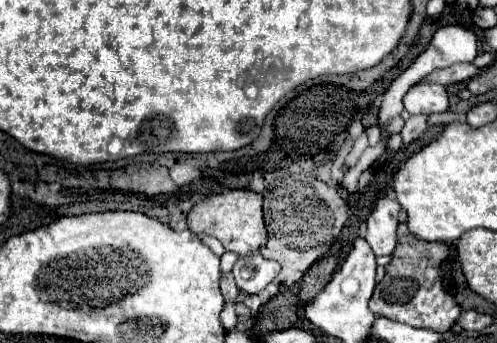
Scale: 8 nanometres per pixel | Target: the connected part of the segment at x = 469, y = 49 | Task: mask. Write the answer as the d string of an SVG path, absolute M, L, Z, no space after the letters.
M462 25L440 27L440 29L434 33L434 37L432 37L428 49L426 49L422 55L418 55L418 59L416 59L398 79L394 79L392 85L390 85L390 89L384 93L384 101L382 101L382 107L380 107L380 113L378 113L378 127L384 129L394 117L398 117L398 115L404 111L404 107L402 107L402 97L406 95L406 91L408 91L416 81L424 79L424 77L426 77L430 71L434 71L434 69L446 69L446 67L452 67L452 65L456 65L456 63L472 63L476 55L478 55L478 39L476 39L476 35L474 35L470 29L466 29L466 27L462 27Z

